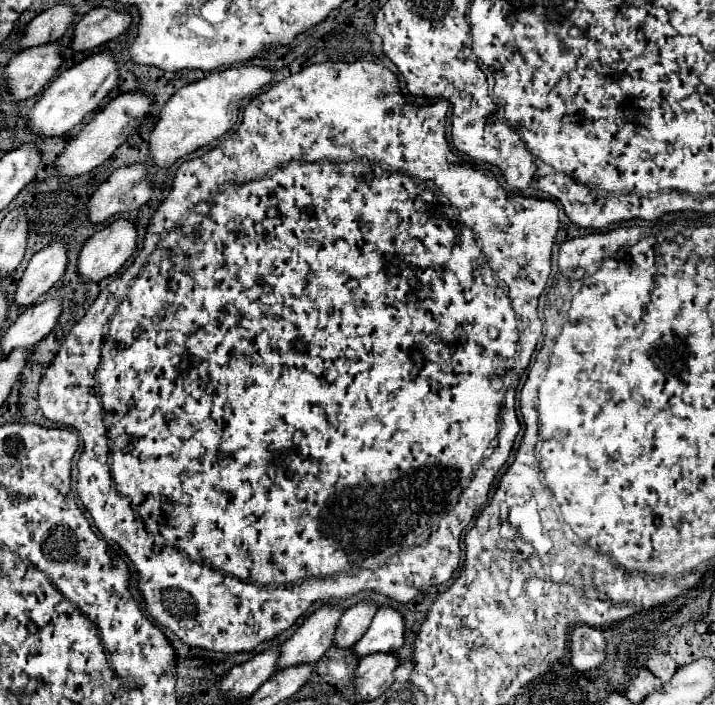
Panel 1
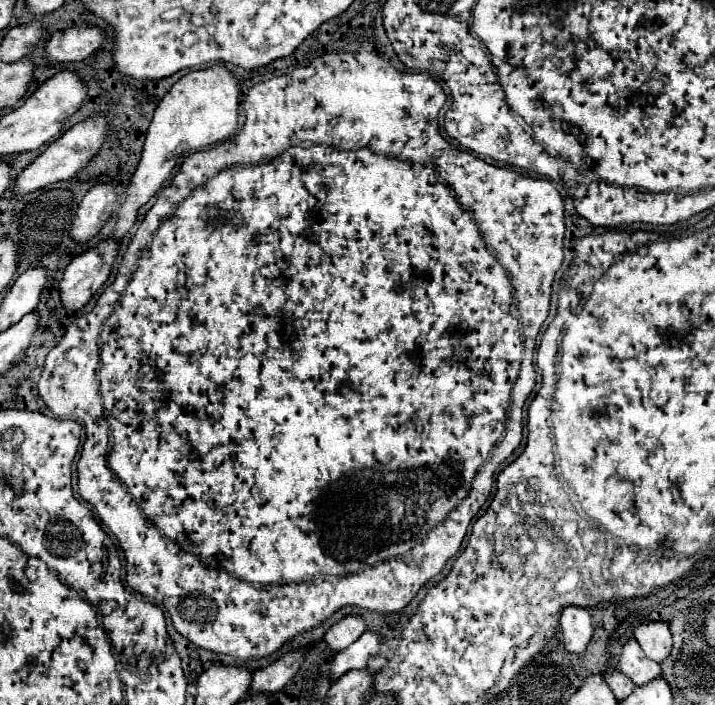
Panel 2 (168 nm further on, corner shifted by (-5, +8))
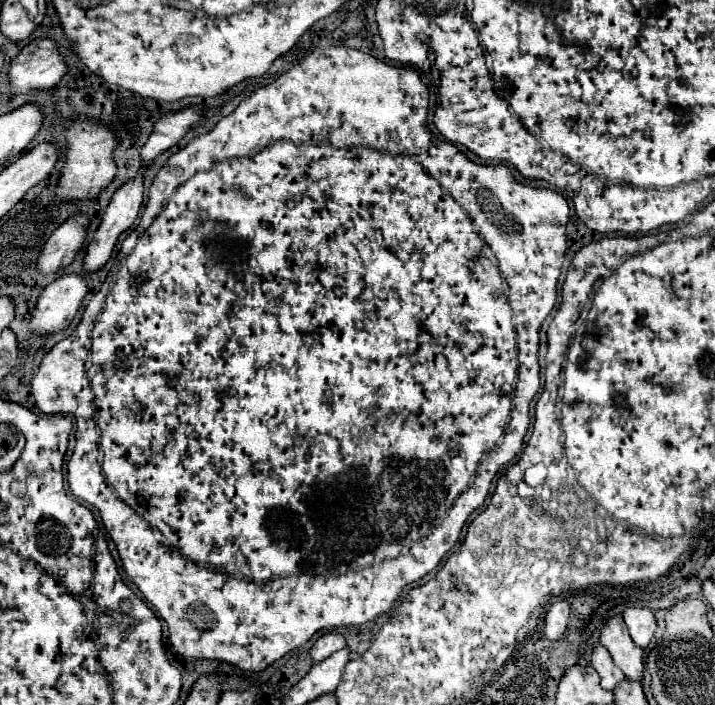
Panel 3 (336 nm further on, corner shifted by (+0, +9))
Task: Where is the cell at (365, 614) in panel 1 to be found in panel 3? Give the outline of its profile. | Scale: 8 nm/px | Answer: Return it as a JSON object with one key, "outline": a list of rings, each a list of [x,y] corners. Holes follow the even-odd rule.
{"outline":[[[328,632],[328,634],[320,636],[320,638],[314,642],[314,646],[312,646],[312,650],[310,650],[310,656],[312,656],[314,664],[318,664],[318,662],[326,660],[332,652],[342,650],[344,646],[346,646],[346,642],[344,642],[344,638],[342,638],[338,632]]]}

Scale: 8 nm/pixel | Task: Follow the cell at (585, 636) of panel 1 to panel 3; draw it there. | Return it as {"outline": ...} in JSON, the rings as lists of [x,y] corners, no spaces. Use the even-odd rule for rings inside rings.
{"outline":[[[556,600],[550,604],[544,616],[544,634],[548,640],[558,640],[564,636],[568,628],[568,616],[570,616],[570,604],[566,600]]]}

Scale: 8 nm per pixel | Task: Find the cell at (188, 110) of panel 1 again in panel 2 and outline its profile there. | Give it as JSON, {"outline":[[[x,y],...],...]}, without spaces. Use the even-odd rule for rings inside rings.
{"outline":[[[213,65],[209,69],[189,71],[185,77],[181,77],[155,109],[153,121],[147,129],[143,157],[137,171],[131,177],[131,185],[127,189],[127,201],[119,209],[119,221],[113,237],[121,239],[133,227],[137,209],[163,187],[173,167],[177,165],[177,157],[181,157],[185,151],[199,151],[207,145],[225,141],[237,129],[237,123],[239,123],[239,79],[227,67]]]}

